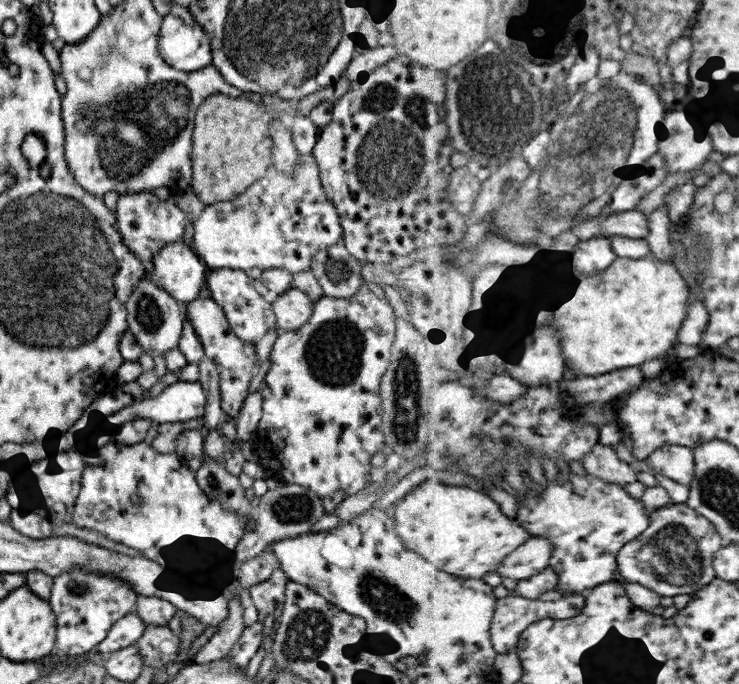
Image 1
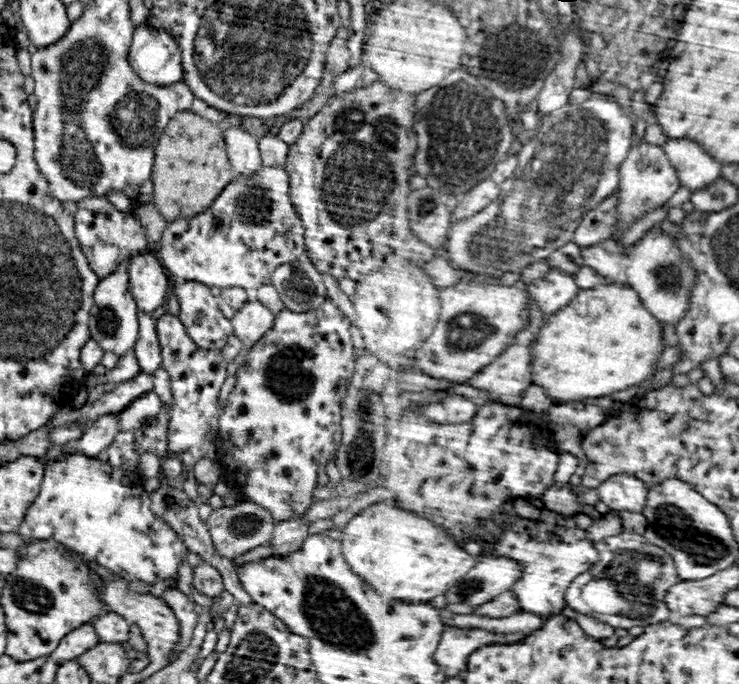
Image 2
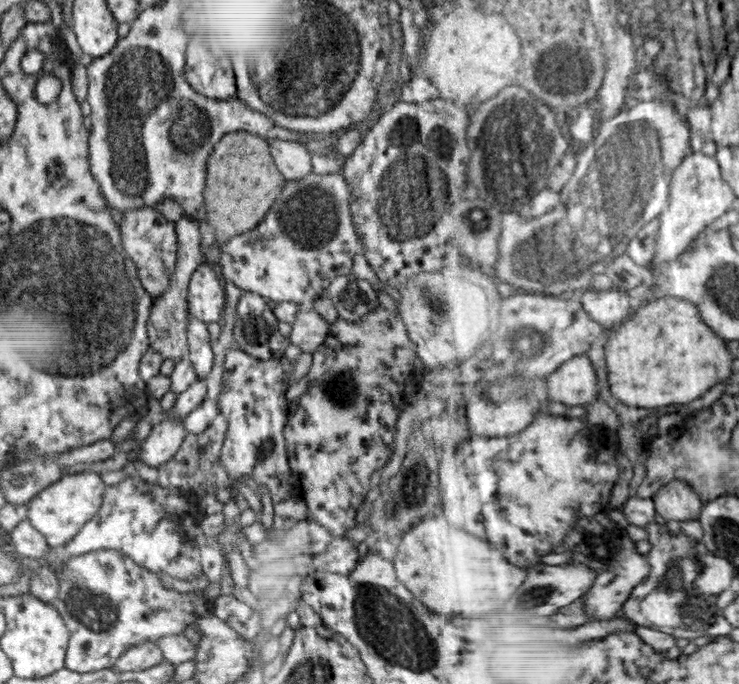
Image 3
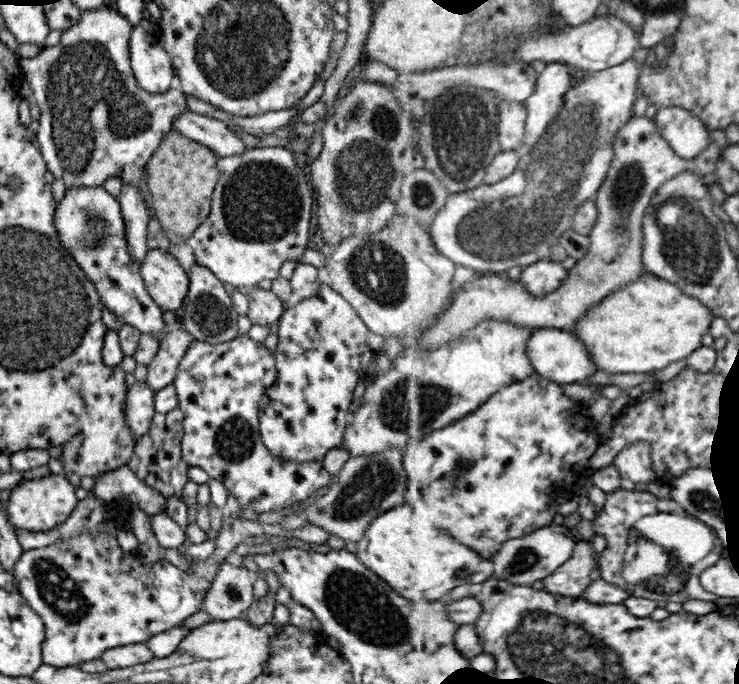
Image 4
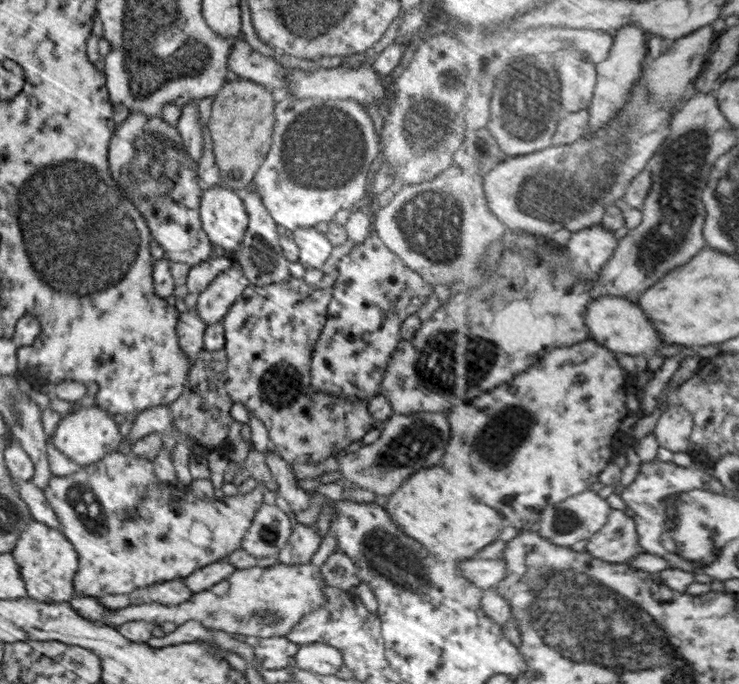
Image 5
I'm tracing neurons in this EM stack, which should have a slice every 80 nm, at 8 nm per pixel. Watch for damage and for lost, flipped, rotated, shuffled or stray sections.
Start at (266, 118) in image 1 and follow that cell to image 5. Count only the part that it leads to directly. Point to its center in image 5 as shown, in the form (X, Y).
(241, 122)

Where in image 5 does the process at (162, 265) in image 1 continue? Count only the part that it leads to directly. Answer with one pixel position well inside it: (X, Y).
(220, 212)

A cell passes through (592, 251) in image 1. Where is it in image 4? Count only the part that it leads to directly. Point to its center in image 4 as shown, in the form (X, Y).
(542, 278)

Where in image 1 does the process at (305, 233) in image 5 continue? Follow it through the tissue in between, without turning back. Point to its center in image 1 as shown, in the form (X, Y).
(291, 308)

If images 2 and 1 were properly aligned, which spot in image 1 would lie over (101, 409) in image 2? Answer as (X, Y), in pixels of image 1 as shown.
(142, 397)

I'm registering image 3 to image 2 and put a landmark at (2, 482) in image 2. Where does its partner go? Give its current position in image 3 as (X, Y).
(60, 499)

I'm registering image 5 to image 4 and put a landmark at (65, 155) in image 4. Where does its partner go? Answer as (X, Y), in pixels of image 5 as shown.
(130, 88)

